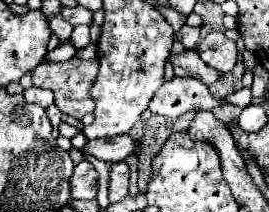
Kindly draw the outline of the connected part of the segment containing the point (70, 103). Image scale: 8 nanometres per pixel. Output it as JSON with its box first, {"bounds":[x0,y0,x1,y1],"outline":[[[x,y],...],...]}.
{"bounds":[33,59,99,119],"outline":[[[69,59],[65,63],[51,63],[45,61],[41,63],[35,71],[33,71],[33,85],[41,87],[41,89],[49,89],[55,95],[55,105],[61,113],[67,113],[71,117],[83,119],[87,113],[93,113],[95,103],[93,97],[89,95],[89,89],[95,83],[99,71],[99,61],[91,59],[91,61],[79,61],[79,59]]]}

